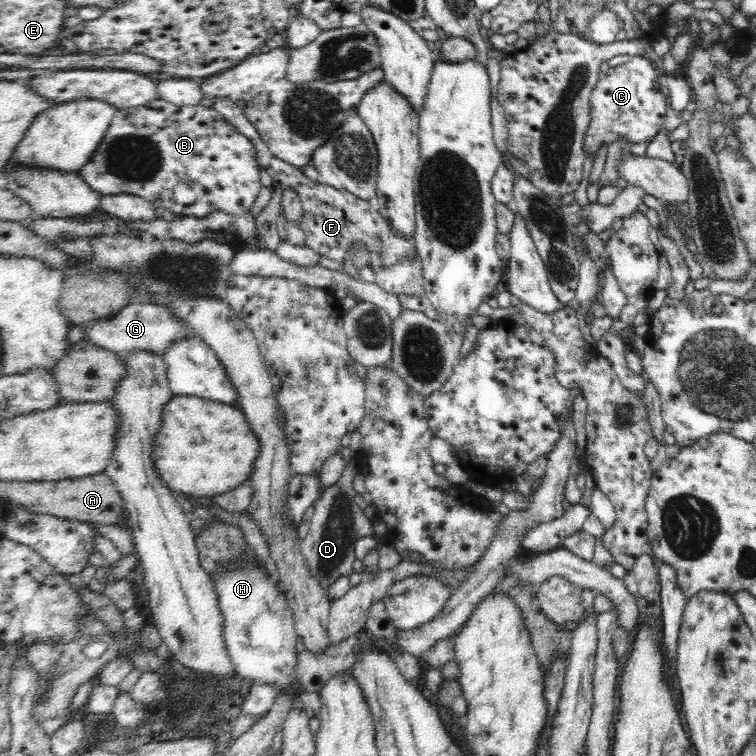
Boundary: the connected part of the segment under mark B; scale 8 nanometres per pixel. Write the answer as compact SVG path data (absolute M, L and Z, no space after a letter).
M160 97L146 101L144 104L131 107L122 107L117 109L102 135L100 146L91 155L90 158L76 171L80 178L94 191L104 196L116 196L116 194L132 194L140 196L151 202L156 207L166 208L176 215L205 217L212 212L223 212L230 216L242 216L252 210L256 197L261 188L260 167L258 166L257 147L250 138L242 134L230 121L226 119L213 107L204 106L202 103L197 105L175 105Z

